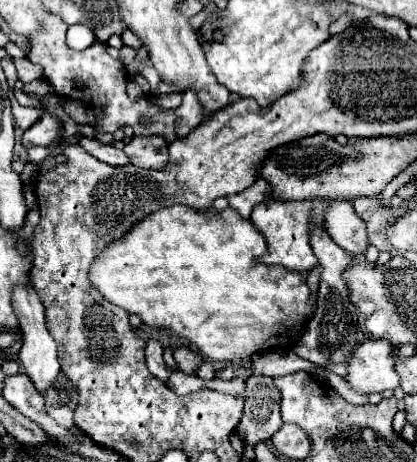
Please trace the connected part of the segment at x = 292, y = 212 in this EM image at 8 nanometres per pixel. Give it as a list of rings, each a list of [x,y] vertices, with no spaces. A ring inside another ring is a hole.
[[[315,200],[315,202],[261,202],[253,208],[251,220],[259,228],[259,232],[267,238],[267,254],[259,258],[265,264],[281,264],[289,270],[307,272],[317,264],[317,258],[311,250],[311,228],[325,224],[325,210],[331,202]]]

